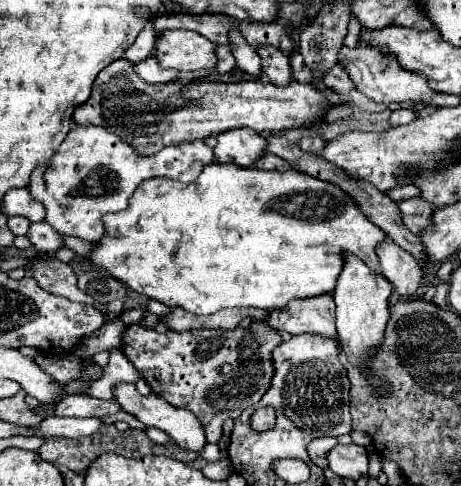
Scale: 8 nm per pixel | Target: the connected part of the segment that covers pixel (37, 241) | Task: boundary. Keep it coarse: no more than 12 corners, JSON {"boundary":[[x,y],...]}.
{"boundary":[[46,222],[30,224],[26,238],[38,252],[54,254],[62,236]]}

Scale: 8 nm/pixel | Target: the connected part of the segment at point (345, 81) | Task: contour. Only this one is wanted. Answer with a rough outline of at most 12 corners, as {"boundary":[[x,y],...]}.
{"boundary":[[332,66],[322,84],[338,94],[354,90],[354,82],[342,72],[342,66]]}

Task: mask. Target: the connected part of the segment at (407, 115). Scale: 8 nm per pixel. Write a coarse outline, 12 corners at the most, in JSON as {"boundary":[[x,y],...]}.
{"boundary":[[398,108],[390,116],[392,126],[416,120],[414,108]]}

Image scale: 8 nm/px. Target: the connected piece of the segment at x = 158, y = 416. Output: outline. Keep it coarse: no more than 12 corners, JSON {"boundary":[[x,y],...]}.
{"boundary":[[116,384],[114,398],[146,426],[172,436],[186,450],[206,444],[192,412],[162,396],[140,396],[134,384]]}

